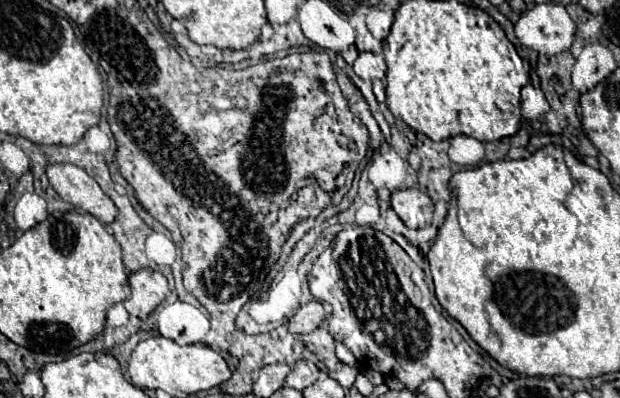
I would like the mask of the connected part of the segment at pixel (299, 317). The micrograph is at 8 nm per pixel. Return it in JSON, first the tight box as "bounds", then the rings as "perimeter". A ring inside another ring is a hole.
{"bounds":[288,301,324,333],"perimeter":[[[310,301],[304,307],[300,307],[300,311],[290,319],[288,329],[292,333],[310,333],[314,331],[322,321],[324,321],[324,307],[318,301]]]}

